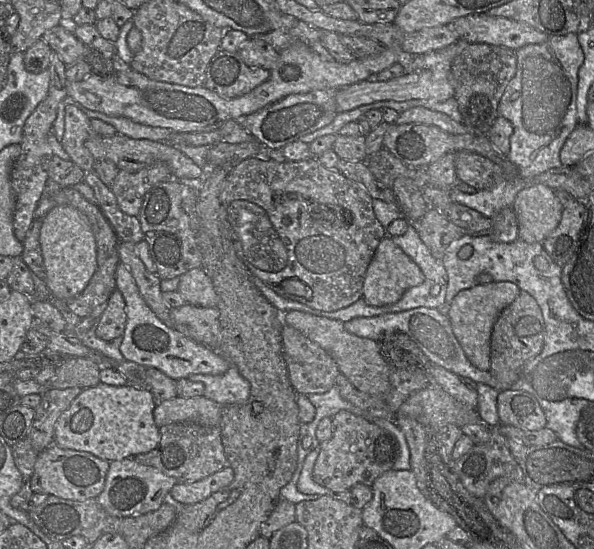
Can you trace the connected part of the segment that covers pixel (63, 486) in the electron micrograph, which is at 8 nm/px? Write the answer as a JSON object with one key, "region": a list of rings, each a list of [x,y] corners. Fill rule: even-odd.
{"region":[[[53,444],[38,454],[29,484],[34,493],[77,501],[96,499],[104,489],[109,465],[109,461],[89,452],[63,449]]]}

